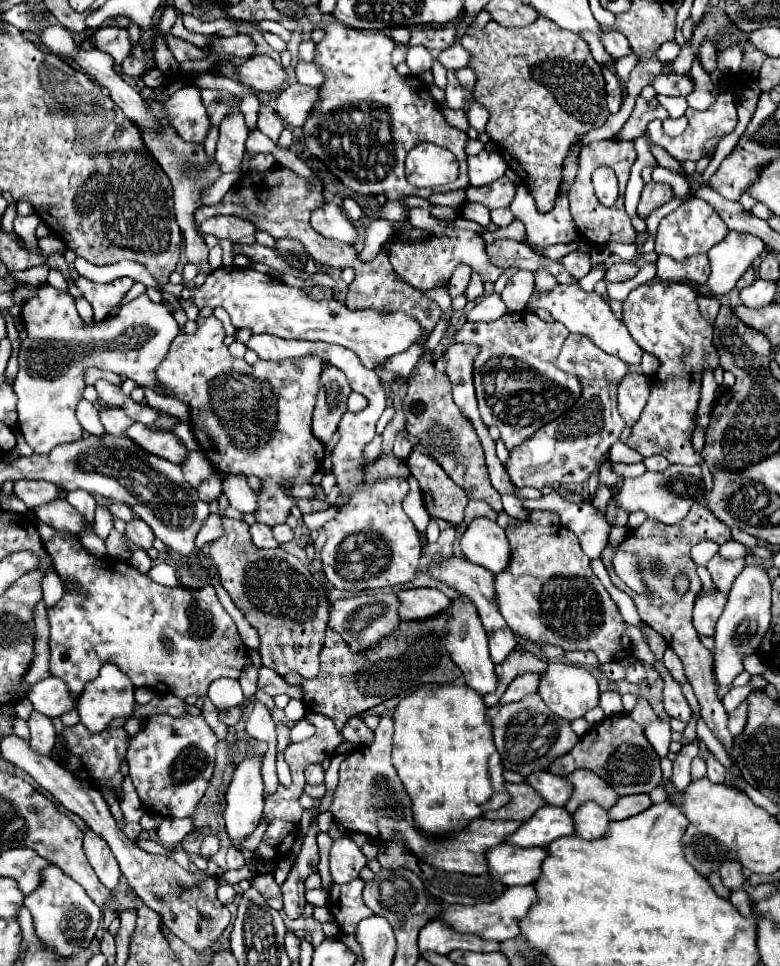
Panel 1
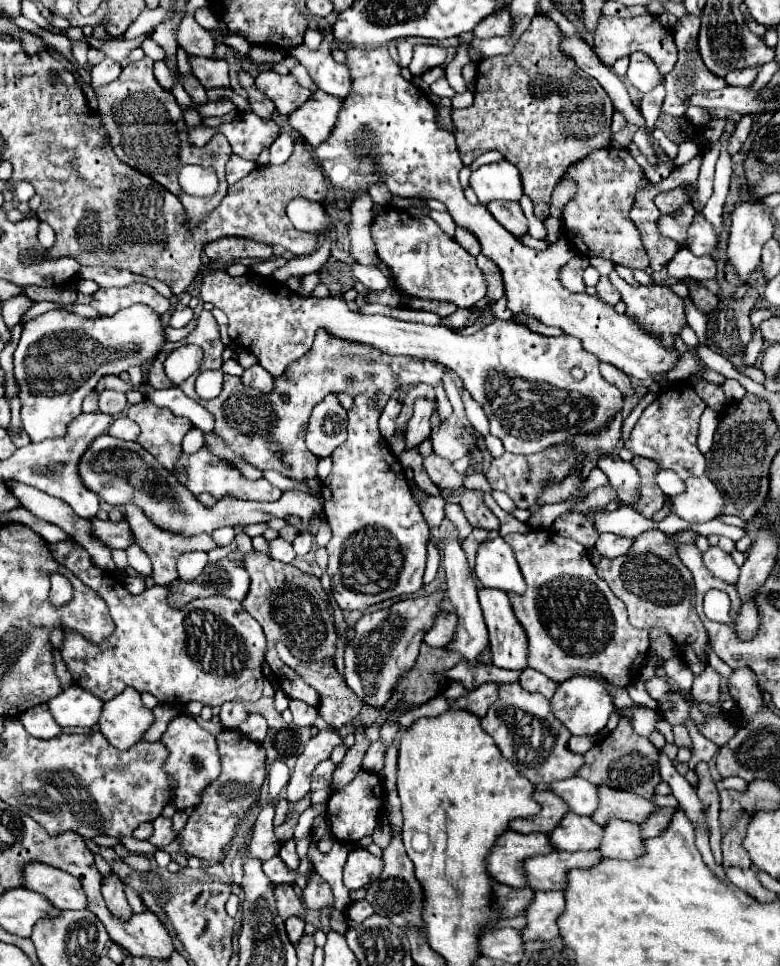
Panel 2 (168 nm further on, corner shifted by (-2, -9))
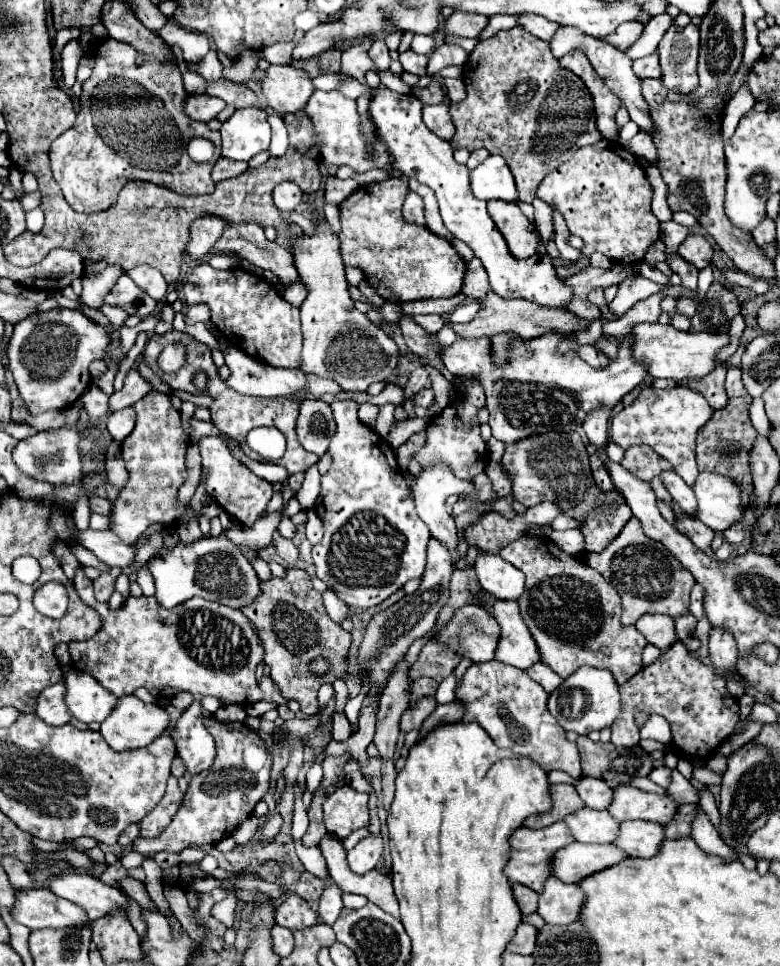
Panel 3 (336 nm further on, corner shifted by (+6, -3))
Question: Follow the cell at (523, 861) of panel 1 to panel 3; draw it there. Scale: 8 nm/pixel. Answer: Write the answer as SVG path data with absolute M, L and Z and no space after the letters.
M570 843L568 847L560 849L552 861L552 875L566 881L578 883L600 869L608 869L628 855L616 845L592 845L592 843Z

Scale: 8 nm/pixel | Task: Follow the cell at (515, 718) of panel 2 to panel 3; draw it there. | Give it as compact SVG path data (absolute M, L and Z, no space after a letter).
M500 661L474 663L456 687L456 701L464 703L462 723L478 723L492 741L502 749L512 749L516 755L532 757L546 771L560 769L570 777L580 779L580 755L576 743L566 739L566 731L546 709L548 693L540 683L532 681L526 671Z

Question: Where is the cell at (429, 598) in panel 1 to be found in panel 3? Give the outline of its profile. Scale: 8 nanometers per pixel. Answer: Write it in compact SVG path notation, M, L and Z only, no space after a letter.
M466 605L458 609L452 621L442 631L434 633L450 649L462 649L462 657L468 657L474 663L496 659L494 651L500 641L500 625L486 609L478 605Z

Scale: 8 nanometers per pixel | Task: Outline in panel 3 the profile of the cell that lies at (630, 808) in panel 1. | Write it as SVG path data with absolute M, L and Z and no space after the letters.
M680 805L672 823L666 825L666 839L688 837L688 829L692 827L692 817L696 817L698 805Z

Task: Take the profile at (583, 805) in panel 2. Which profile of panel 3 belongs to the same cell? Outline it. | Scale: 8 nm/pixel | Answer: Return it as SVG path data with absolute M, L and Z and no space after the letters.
M582 777L576 783L578 795L584 799L586 807L592 809L608 809L612 803L612 787L608 787L602 779L596 777Z

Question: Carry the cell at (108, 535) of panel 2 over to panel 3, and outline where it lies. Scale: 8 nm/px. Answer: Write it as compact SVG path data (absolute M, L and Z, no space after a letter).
M150 391L138 403L132 405L138 413L134 431L122 441L122 459L130 479L120 491L112 511L112 531L126 543L132 545L150 523L162 523L164 529L172 531L178 527L180 517L186 513L186 505L178 505L178 489L186 481L186 433L182 429L180 413L170 403L170 397L158 391Z

